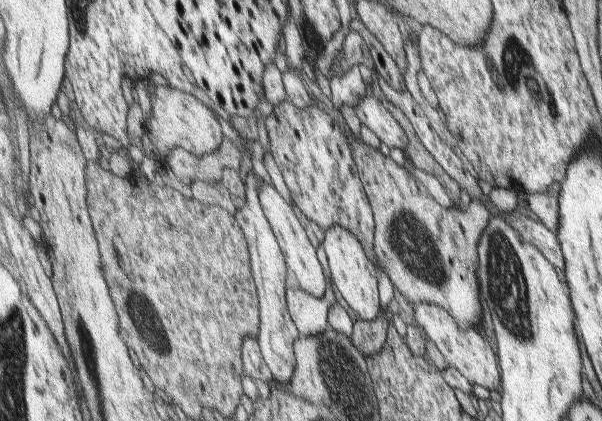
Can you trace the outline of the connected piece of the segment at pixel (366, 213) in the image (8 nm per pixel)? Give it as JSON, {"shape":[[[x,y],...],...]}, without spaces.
{"shape":[[[287,100],[273,109],[266,119],[266,128],[270,151],[283,171],[294,202],[299,204],[303,213],[321,227],[329,229],[339,225],[351,230],[363,244],[369,259],[379,266],[373,245],[377,229],[373,207],[369,205],[368,193],[363,191],[359,181],[360,173],[355,166],[351,147],[345,147],[347,137],[335,119],[319,107],[301,109]]]}

